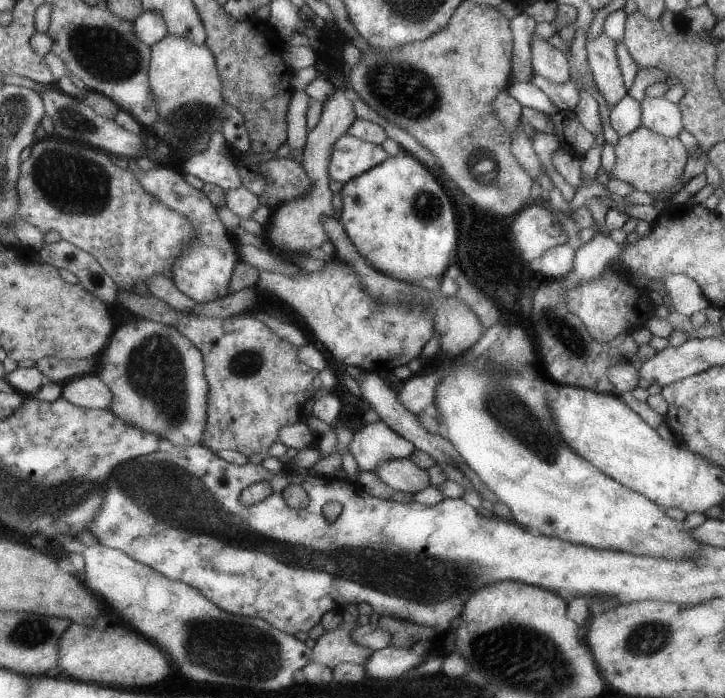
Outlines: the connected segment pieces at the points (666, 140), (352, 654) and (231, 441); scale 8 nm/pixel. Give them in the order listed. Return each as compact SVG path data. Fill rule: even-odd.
M639 125L633 132L618 138L614 146L615 162L609 167L610 176L623 180L635 191L643 191L657 199L680 184L687 152L677 137L664 137Z
M346 606L341 613L341 626L332 631L324 631L310 650L311 661L330 669L339 663L362 665L371 654L368 648L357 646L349 636L350 630L357 627L355 625L358 616L357 607Z
M245 313L241 315L235 315L228 319L206 319L203 317L187 316L176 324L175 328L185 337L199 352L202 356L203 372L205 380L208 384L206 394L206 427L202 434L201 444L210 448L214 453L218 453L223 449L234 450L238 453L244 454L248 457L250 454L263 454L267 456L270 446L278 440L278 430L282 426L299 422L302 414L302 406L305 401L312 396L311 384L313 384L313 377L317 375L315 369L307 367L306 364L299 358L298 348L291 345L285 339L277 337L264 323L255 319L254 314Z

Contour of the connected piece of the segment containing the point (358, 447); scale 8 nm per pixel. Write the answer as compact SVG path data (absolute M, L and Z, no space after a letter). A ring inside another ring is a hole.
M381 419L367 423L352 435L347 448L355 459L358 470L363 472L375 471L375 464L408 458L415 449L400 434L381 422Z

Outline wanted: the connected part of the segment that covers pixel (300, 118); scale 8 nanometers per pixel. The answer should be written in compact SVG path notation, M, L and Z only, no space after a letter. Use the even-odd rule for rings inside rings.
M294 92L288 102L286 110L286 142L290 148L289 154L294 150L302 150L306 141L306 112L310 96L305 92Z

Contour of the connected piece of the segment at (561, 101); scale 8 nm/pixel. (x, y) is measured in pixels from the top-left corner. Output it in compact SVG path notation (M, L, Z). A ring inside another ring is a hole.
M533 74L529 81L549 98L557 111L573 111L579 102L578 88L571 79L562 83L554 83L547 78Z

